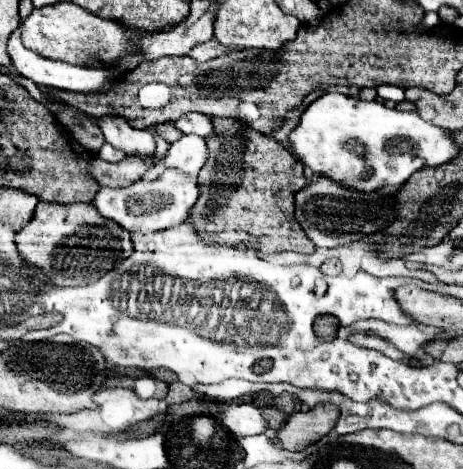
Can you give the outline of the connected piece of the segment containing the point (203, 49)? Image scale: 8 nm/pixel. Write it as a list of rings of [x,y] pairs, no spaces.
[[[211,38],[209,42],[203,42],[203,44],[197,44],[189,56],[197,62],[205,62],[205,60],[211,60],[215,56],[223,56],[223,54],[229,54],[233,50],[229,50],[229,46],[221,46],[221,42],[217,42],[217,38]]]

